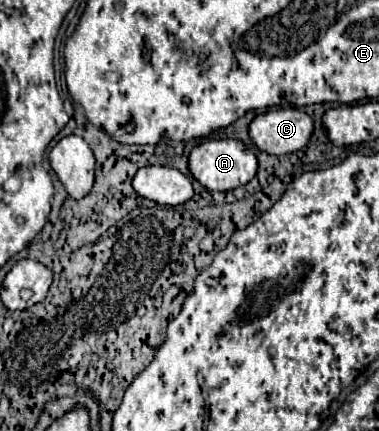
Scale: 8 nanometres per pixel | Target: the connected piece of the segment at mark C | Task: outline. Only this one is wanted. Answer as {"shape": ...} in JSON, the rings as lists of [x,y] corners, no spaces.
{"shape":[[[269,109],[249,123],[251,141],[265,153],[287,155],[307,145],[313,133],[313,119],[295,109]]]}

